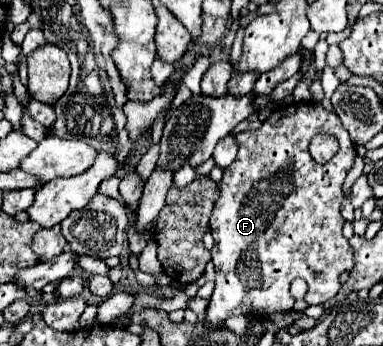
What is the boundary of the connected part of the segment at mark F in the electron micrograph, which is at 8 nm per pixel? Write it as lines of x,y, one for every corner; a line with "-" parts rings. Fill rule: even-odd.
290,103
290,105
280,105
276,107
270,117
262,123
260,129
256,131
244,131
244,133
236,133
236,143
238,143
238,155
236,155
236,161
224,169
224,177
222,181
218,183
220,187
220,193
218,193
218,201
214,203
214,209
212,209
212,215
210,215
210,227
212,227
212,235
214,235
214,247
212,247
212,261
214,261
214,267
216,267
216,287
214,287
214,293
210,297
210,303
208,303
208,309
206,309
206,319
204,323
210,325
210,327
224,327
224,321
228,317
234,317
234,315
260,315
260,317
268,317
268,315
274,315
274,313
286,313
286,311
292,311
292,305
294,305
294,297
290,295
290,283
296,279
296,277
302,277
306,283
308,283
308,293
306,293
306,303
308,305
320,305
320,303
326,303
328,299
332,299
338,289
340,289
340,275
344,271
350,271
352,269
352,247
348,243
348,239
342,235
342,225
344,225
344,217
340,215
340,205
342,205
342,199
344,199
344,193
342,193
342,185
344,185
344,179
346,179
346,173
348,169
352,167
352,159
356,155
356,147
354,143
350,141
350,135
348,131
344,131
344,125
340,123
340,119
334,115
334,113
328,113
322,105
318,103
-
318,133
330,133
332,137
336,137
338,141
338,153
328,161
328,163
316,163
308,151
308,143
312,141
314,135

